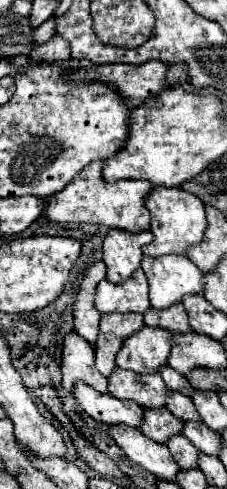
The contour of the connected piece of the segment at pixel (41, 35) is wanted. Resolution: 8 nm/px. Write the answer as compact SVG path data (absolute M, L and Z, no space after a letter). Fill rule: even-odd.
M51 16L47 22L43 22L37 30L33 30L33 42L39 42L39 44L43 44L43 42L47 42L47 40L51 40L53 36L55 36L55 26L57 26L57 18L55 16Z

